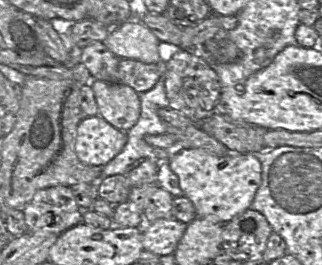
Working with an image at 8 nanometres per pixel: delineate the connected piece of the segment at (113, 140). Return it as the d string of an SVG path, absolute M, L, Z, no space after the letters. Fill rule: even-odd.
M99 114L96 116L85 116L77 128L75 152L82 162L103 167L123 149L126 141L126 132L115 128Z

